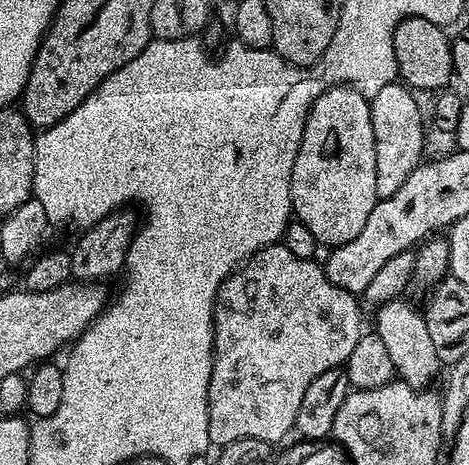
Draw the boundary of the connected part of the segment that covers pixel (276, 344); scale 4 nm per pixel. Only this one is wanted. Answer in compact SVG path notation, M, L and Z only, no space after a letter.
M282 242L266 246L261 252L254 253L243 265L232 272L224 281L216 295L216 309L212 312L212 374L208 391L208 413L210 414L210 441L213 445L223 446L230 442L238 442L242 438L258 438L275 442L296 427L298 406L302 402L310 382L318 378L318 374L326 374L326 370L347 365L350 350L358 346L358 338L362 335L360 328L360 308L362 304L353 293L342 290L342 286L334 286L324 272L323 267L315 259L303 260L298 254L292 254Z

